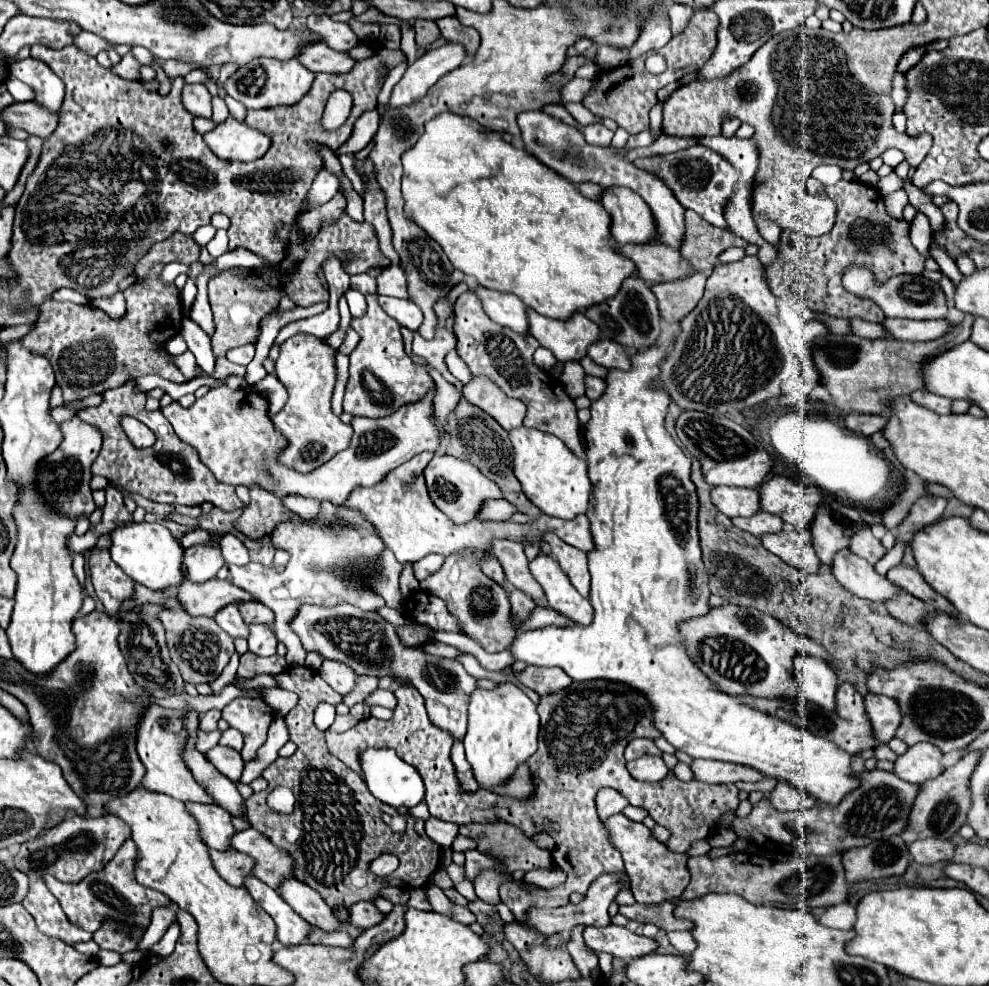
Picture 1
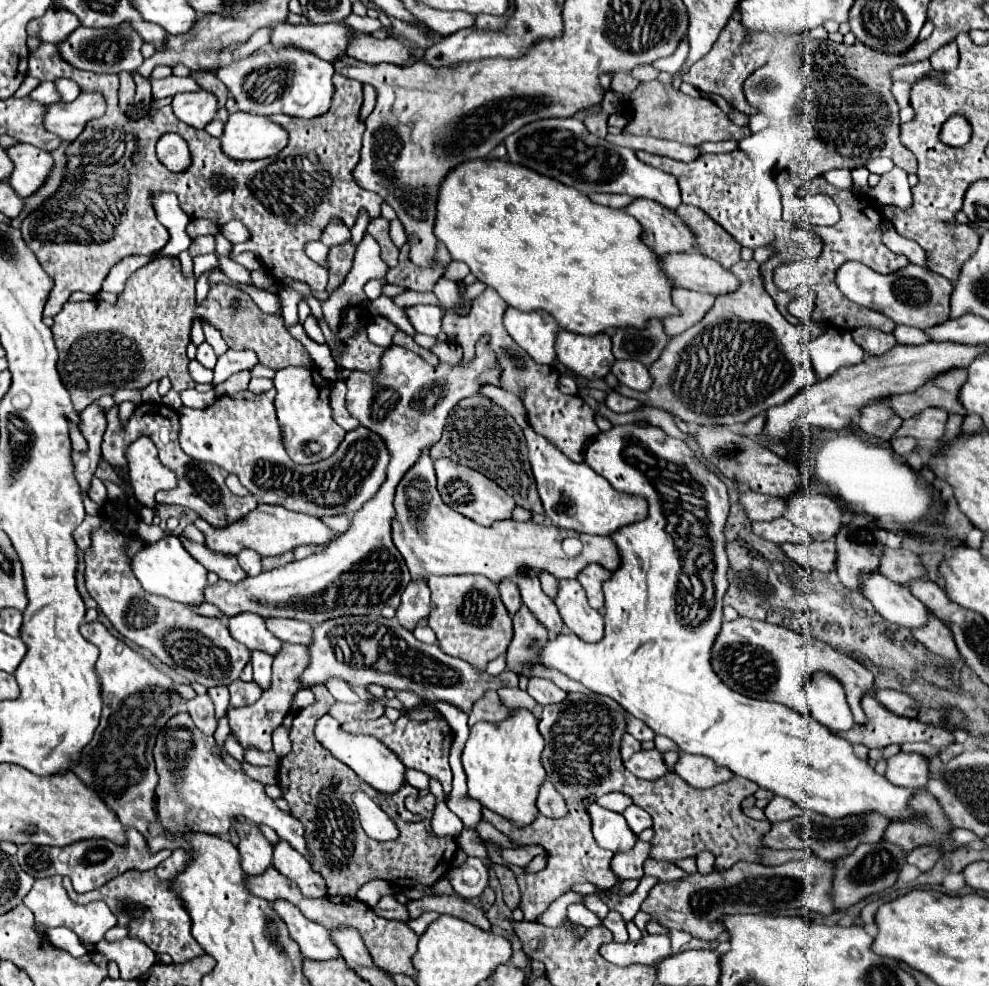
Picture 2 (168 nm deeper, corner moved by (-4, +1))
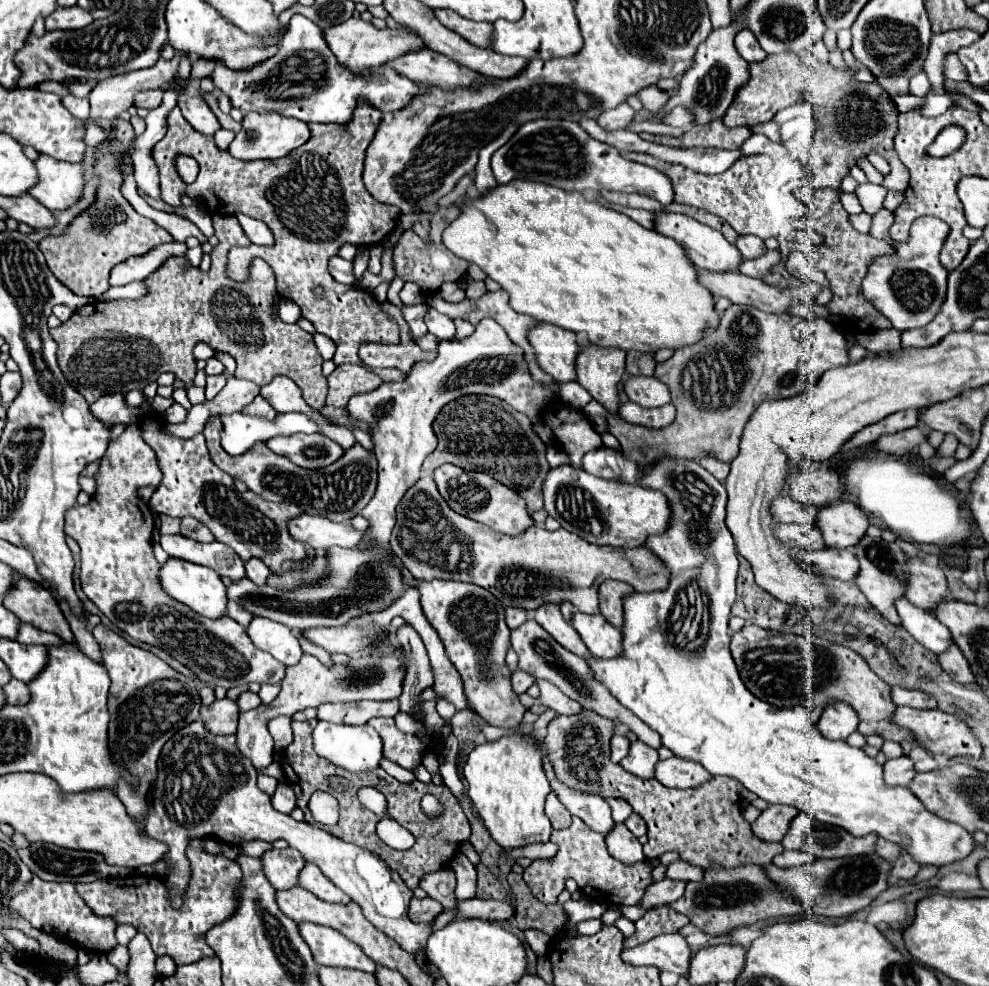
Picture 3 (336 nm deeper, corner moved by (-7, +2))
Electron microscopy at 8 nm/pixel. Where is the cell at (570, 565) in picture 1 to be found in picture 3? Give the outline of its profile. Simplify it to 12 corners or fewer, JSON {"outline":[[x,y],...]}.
{"outline":[[616,580],[600,586],[600,612],[612,626],[624,626],[622,600],[634,592]]}

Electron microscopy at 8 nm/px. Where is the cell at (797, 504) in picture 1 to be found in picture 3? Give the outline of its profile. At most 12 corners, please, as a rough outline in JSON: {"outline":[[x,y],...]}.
{"outline":[[852,502],[818,510],[830,548],[852,548],[870,520]]}

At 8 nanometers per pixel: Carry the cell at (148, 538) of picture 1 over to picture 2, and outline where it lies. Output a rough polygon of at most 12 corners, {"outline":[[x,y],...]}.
{"outline":[[171,533],[145,543],[131,571],[147,593],[203,601],[207,569]]}

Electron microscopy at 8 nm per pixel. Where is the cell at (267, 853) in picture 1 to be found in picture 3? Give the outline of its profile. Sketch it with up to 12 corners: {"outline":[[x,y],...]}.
{"outline":[[306,864],[300,886],[316,898],[350,904],[318,866]]}

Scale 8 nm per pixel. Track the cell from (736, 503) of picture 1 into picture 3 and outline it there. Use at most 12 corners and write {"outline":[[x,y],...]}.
{"outline":[[790,496],[772,502],[778,524],[816,526],[818,510]]}

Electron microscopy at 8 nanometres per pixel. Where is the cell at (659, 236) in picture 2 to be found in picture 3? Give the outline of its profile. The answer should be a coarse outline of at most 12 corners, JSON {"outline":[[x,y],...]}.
{"outline":[[656,214],[656,230],[708,272],[736,272],[742,254],[684,214]]}

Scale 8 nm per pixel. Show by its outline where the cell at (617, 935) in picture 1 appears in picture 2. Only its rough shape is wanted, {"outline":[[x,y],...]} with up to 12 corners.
{"outline":[[667,935],[605,943],[615,965],[653,965],[671,955]]}

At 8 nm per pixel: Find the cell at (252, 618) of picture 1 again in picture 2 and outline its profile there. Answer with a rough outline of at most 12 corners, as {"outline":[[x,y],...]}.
{"outline":[[273,617],[265,625],[277,639],[307,645],[309,623]]}

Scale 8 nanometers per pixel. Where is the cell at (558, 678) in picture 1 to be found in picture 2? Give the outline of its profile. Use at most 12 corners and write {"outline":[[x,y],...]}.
{"outline":[[531,677],[527,693],[541,705],[561,703],[567,693],[553,681]]}

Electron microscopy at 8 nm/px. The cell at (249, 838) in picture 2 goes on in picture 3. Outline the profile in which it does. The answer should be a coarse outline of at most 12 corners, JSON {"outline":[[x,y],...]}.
{"outline":[[270,850],[264,872],[276,890],[298,886],[306,864],[298,850]]}

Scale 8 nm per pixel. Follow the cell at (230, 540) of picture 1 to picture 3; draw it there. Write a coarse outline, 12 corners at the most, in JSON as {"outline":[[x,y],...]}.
{"outline":[[256,558],[246,562],[246,578],[264,586],[270,570]]}

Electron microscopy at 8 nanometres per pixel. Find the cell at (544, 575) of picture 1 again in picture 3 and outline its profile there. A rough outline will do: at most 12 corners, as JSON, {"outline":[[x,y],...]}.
{"outline":[[574,612],[572,626],[596,658],[622,654],[622,632],[602,614]]}

